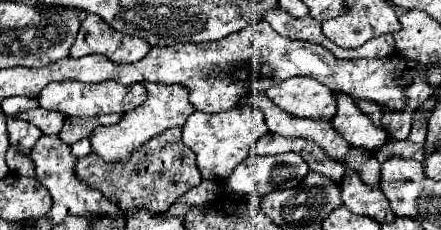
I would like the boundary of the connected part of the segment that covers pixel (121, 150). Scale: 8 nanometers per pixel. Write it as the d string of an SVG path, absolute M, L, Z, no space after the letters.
M151 81L143 83L143 87L147 89L149 97L141 107L125 113L123 119L117 125L97 127L89 137L93 153L99 155L105 163L123 163L123 161L127 161L137 147L141 147L149 139L153 139L155 135L159 135L159 133L163 133L165 129L171 129L171 127L183 127L187 117L195 111L195 107L189 103L187 87L163 85L163 83L151 83Z

